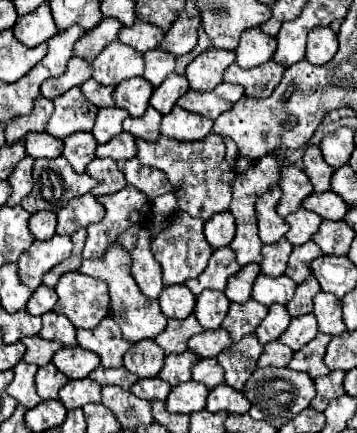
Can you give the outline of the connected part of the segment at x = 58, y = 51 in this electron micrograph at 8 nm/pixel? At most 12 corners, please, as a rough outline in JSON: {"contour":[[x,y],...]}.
{"contour":[[80,27],[60,31],[48,41],[42,65],[52,77],[64,75]]}

